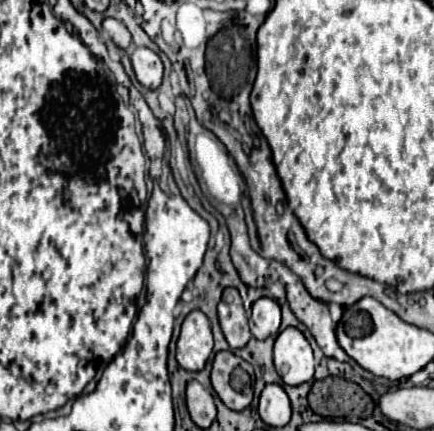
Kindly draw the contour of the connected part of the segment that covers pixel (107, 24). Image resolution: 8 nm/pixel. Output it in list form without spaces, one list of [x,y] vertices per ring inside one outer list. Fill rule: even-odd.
[[[105,19],[103,21],[103,29],[109,33],[109,37],[123,49],[123,51],[129,51],[131,45],[133,45],[133,39],[131,39],[131,33],[129,29],[117,21],[117,19]]]

